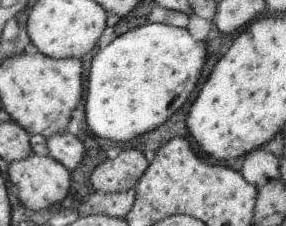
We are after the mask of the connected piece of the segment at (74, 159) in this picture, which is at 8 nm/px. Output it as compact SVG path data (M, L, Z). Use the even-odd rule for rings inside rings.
M58 133L45 137L48 156L62 164L68 171L73 171L81 164L81 158L85 155L87 144L81 144L83 136L71 135L71 133Z

